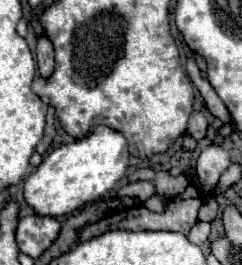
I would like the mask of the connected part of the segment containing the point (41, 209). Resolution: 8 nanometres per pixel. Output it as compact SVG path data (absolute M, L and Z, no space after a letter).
M94 128L94 134L76 140L72 144L64 144L56 150L52 150L38 168L34 168L34 172L24 180L24 200L26 204L40 216L64 216L74 212L76 208L84 206L86 202L92 202L96 198L102 198L108 190L112 190L112 186L124 176L126 166L128 166L128 148L126 148L126 138L120 132L114 132L110 128Z

